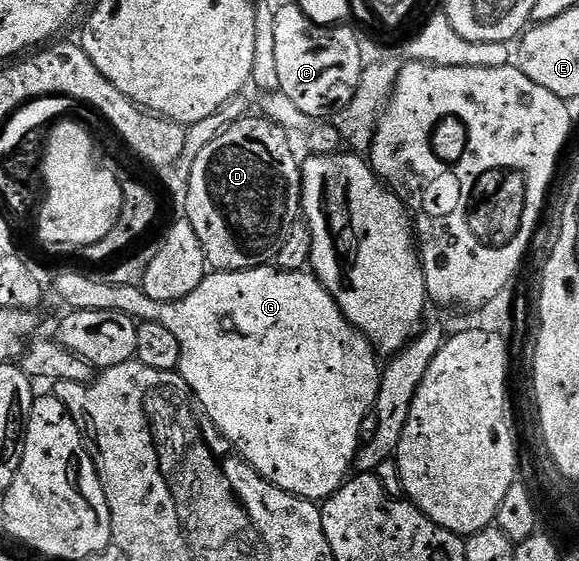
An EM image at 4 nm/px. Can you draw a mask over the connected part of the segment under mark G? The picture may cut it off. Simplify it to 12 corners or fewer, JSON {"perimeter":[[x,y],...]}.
{"perimeter":[[307,269],[177,302],[57,273],[69,311],[159,320],[270,484],[323,503],[382,362]]}

